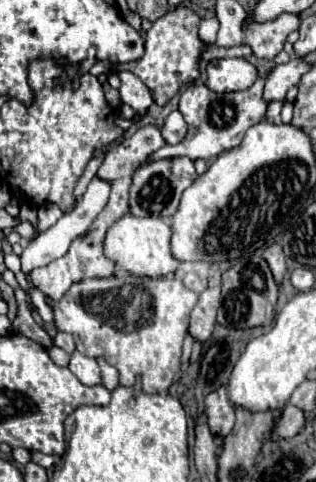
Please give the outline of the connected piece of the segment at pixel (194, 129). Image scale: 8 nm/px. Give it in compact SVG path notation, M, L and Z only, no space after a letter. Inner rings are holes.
M259 78L251 88L243 90L243 92L229 92L229 98L227 98L227 94L217 94L217 92L209 90L205 84L187 86L187 90L181 92L181 102L179 102L179 112L183 114L183 118L187 122L187 136L175 146L165 144L157 152L153 152L145 164L163 160L163 158L181 158L181 156L187 156L191 160L197 160L197 158L213 160L221 152L239 146L245 132L253 124L265 120L267 102L263 100L263 84L265 84L265 80Z

